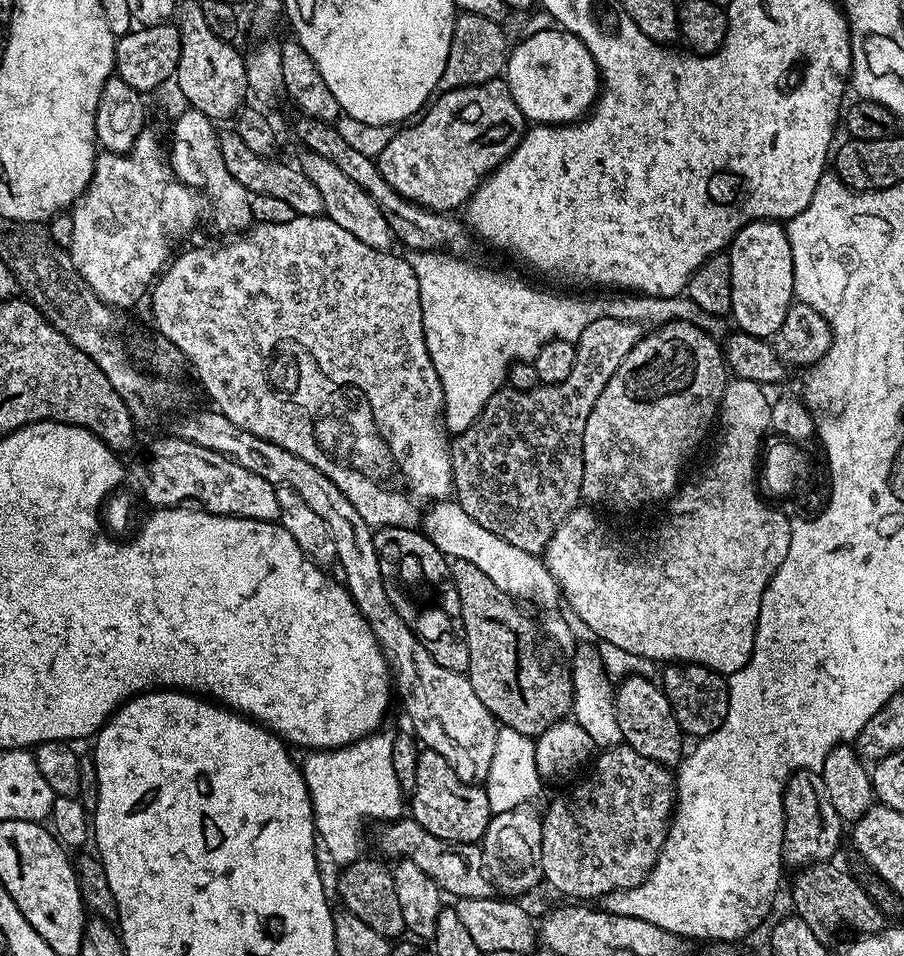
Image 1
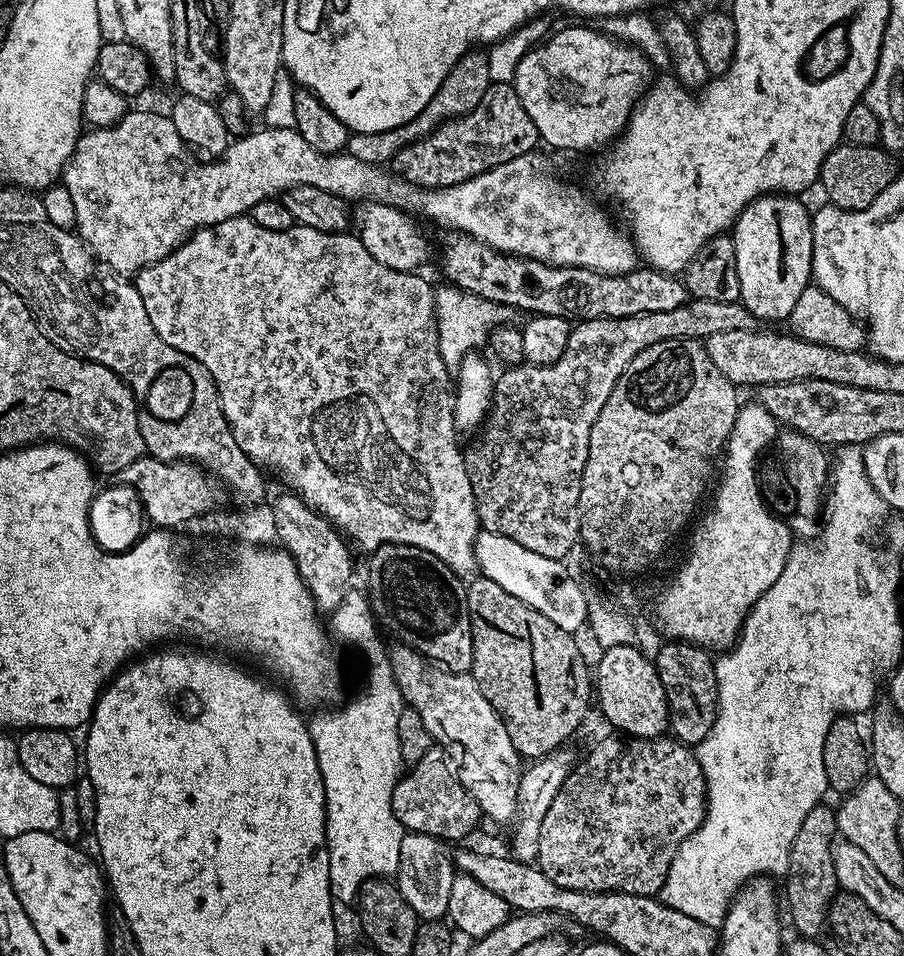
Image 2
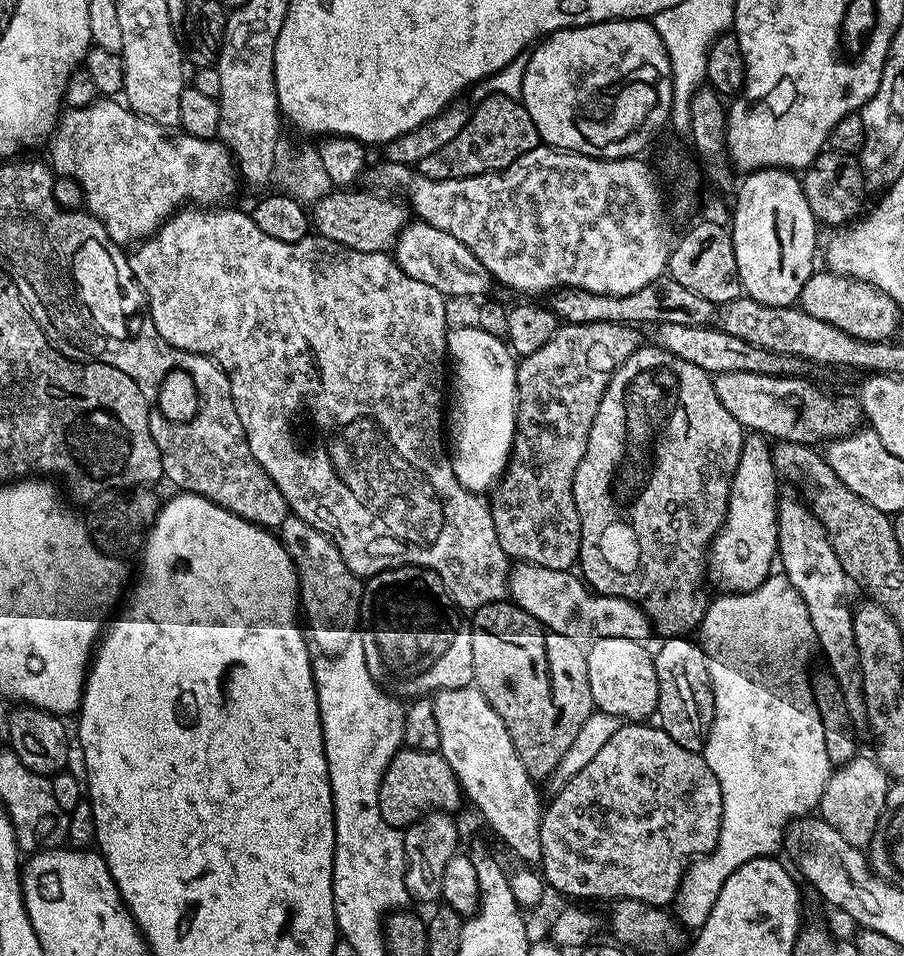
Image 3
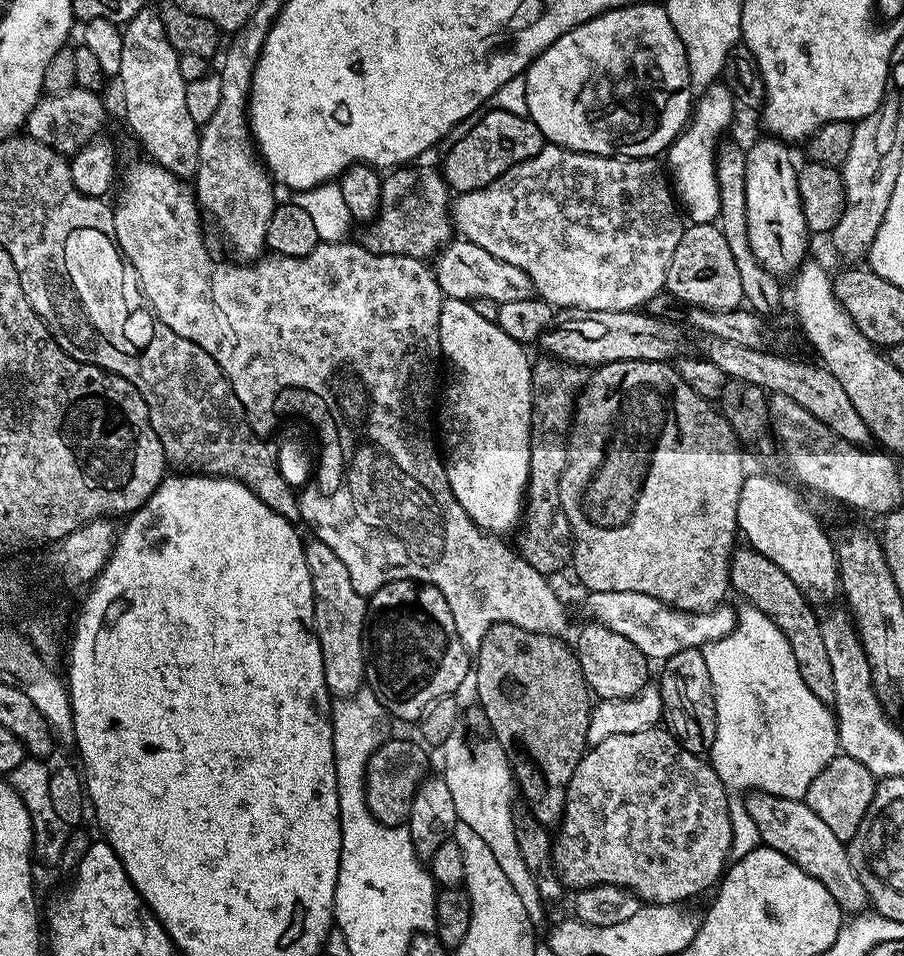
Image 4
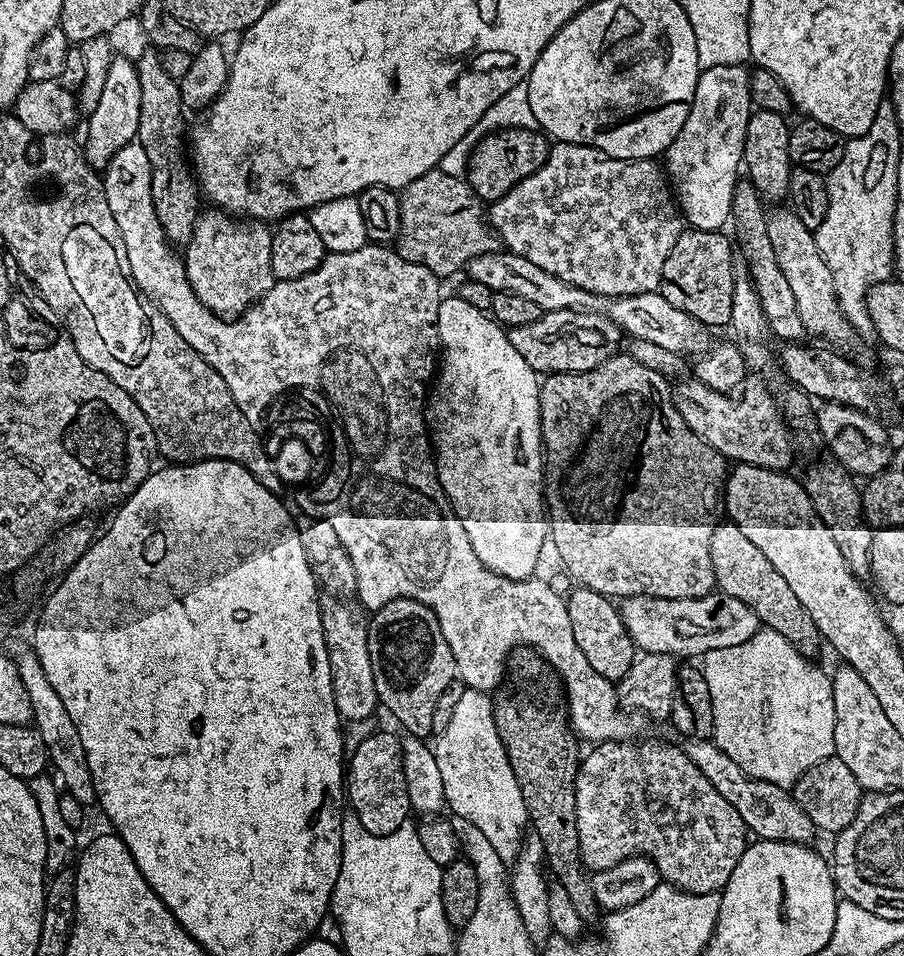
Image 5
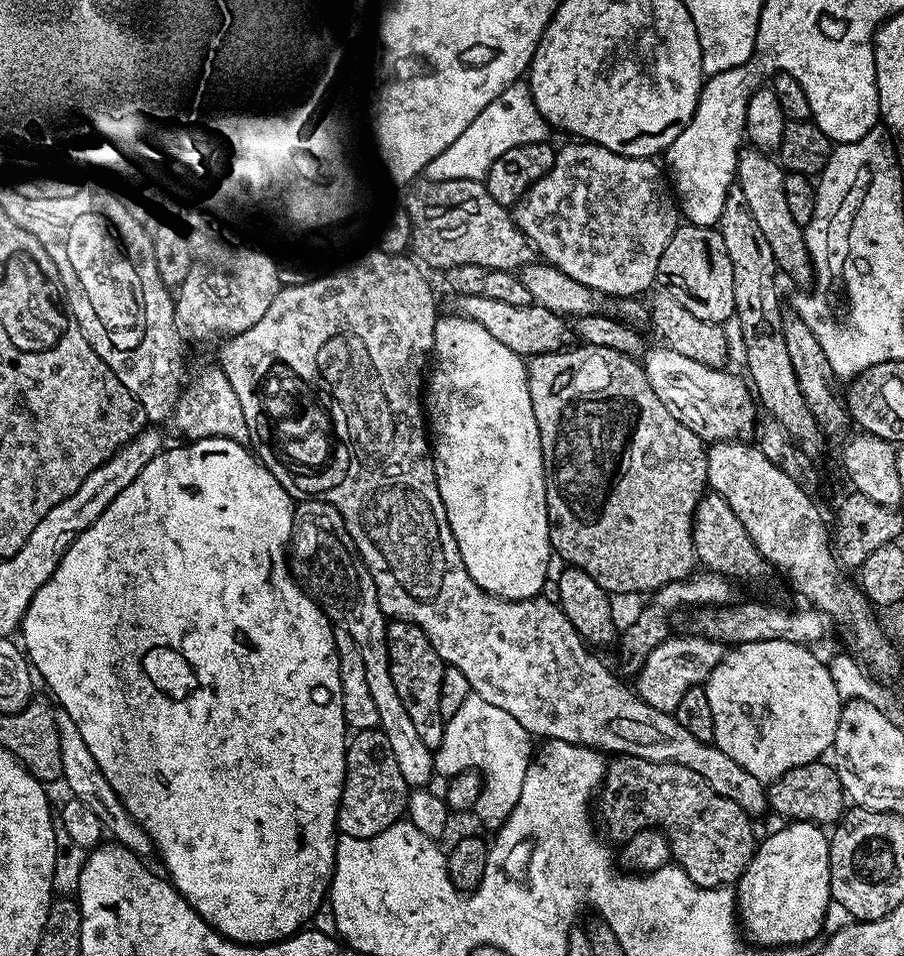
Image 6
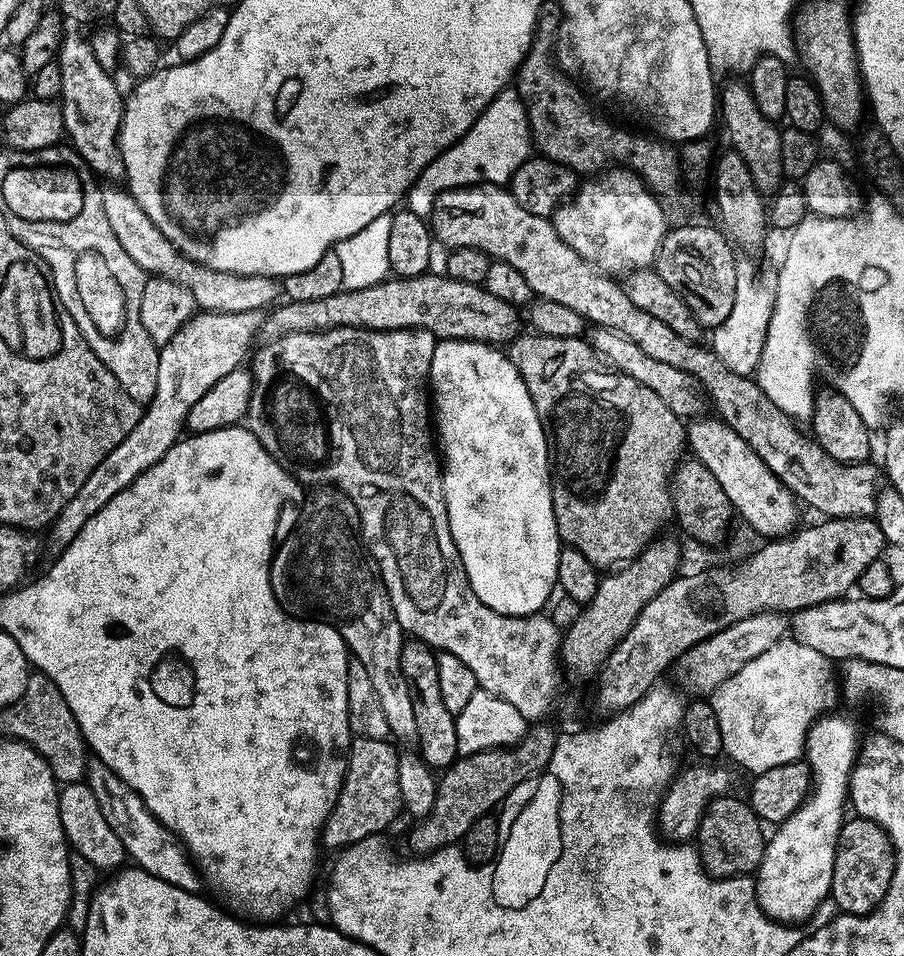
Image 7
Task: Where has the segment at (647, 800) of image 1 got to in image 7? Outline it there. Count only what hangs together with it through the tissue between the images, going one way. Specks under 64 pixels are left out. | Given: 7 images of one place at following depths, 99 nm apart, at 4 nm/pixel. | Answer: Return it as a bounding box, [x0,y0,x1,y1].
[695,794,766,876]

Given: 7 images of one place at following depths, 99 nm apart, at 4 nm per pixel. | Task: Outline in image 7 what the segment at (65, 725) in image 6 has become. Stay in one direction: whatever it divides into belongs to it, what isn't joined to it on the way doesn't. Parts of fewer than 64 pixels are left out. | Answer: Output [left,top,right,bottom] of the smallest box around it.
[86,759,202,892]

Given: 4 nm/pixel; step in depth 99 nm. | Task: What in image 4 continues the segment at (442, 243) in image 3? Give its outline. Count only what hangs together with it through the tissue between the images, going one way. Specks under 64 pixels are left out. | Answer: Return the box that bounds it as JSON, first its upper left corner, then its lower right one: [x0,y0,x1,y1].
[434,238,534,304]

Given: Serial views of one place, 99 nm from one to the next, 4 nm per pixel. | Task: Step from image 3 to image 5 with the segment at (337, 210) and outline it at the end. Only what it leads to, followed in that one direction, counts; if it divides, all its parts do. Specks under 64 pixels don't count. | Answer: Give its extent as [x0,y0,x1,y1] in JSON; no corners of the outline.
[394,166,494,278]

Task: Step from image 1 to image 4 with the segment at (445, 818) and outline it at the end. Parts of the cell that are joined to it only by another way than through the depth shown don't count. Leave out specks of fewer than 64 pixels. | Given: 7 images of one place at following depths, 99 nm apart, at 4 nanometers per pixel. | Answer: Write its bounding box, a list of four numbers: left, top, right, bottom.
[364,740,429,828]

